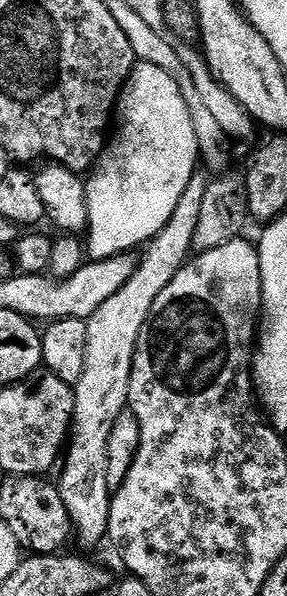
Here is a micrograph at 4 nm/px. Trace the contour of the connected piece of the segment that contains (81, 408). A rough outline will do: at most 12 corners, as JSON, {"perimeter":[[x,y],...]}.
{"perimeter":[[209,178],[190,179],[126,285],[87,320],[58,488],[75,540],[108,536],[106,443],[138,335],[190,260]]}

